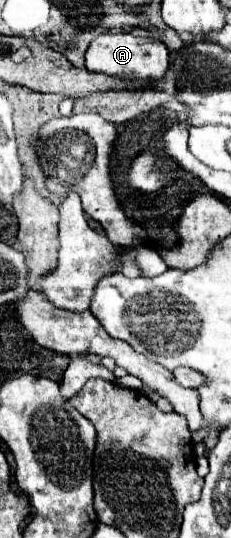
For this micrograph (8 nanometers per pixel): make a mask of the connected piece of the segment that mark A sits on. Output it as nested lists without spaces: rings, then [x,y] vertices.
[[[130,33],[122,35],[98,35],[88,45],[86,51],[86,69],[96,73],[106,73],[122,79],[146,79],[146,81],[162,81],[168,69],[168,49],[160,41],[150,41],[144,37],[134,37]]]

